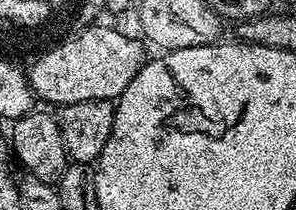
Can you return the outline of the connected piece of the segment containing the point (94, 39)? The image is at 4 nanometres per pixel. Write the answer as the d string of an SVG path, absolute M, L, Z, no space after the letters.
M92 26L79 35L56 43L43 52L29 68L31 89L36 97L47 104L62 106L94 100L118 101L120 94L137 78L145 63L143 48L135 40L122 36L115 28Z

